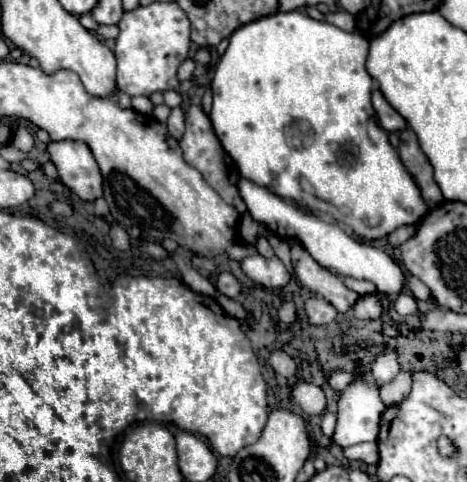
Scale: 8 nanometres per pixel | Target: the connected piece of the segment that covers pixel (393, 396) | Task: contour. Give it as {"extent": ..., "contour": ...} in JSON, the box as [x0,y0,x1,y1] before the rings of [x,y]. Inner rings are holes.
{"extent":[380,371,412,407],"contour":[[[400,371],[390,383],[384,383],[380,387],[380,397],[382,397],[384,405],[390,407],[390,405],[400,403],[410,393],[410,387],[412,387],[410,373],[408,371]]]}

